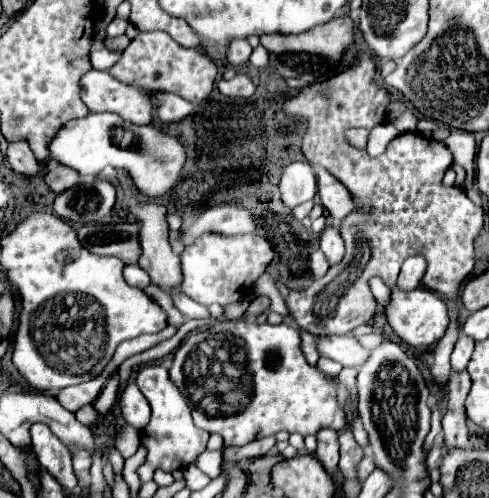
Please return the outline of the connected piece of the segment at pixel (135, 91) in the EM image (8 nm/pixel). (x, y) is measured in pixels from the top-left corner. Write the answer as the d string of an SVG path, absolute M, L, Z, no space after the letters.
M90 70L82 76L82 102L90 112L112 112L132 124L150 124L154 102L144 88L118 82L108 72Z

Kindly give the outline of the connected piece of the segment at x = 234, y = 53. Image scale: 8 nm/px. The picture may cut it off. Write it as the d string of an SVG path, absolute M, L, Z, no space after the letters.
M232 40L226 60L228 60L232 66L242 66L242 64L248 62L250 52L252 52L252 48L250 48L248 40Z

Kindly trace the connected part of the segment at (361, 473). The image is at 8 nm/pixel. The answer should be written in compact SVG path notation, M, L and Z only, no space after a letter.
M366 454L366 456L364 456L364 460L362 460L362 462L358 462L358 466L356 466L356 480L358 480L358 482L362 482L366 476L370 476L370 472L372 472L374 468L376 468L376 466L374 466L372 456L370 456L370 454Z

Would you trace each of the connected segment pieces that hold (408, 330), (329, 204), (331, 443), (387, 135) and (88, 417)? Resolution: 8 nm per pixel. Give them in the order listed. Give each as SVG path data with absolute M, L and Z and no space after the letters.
M422 286L410 290L410 292L392 288L392 302L386 310L386 318L388 318L388 324L394 328L394 332L410 346L436 344L446 334L446 328L450 324L446 302L438 294L434 294L432 290L426 290Z
M316 168L316 182L322 206L330 212L334 222L340 222L342 216L354 208L350 192L324 168Z
M324 428L316 434L318 448L316 448L316 458L322 462L324 470L330 476L338 474L338 434L330 428Z
M388 122L372 128L370 136L368 136L368 146L366 146L366 150L370 152L370 156L382 154L384 148L386 148L386 144L388 144L388 140L394 138L396 134L398 134L398 130L392 124L388 124Z
M86 404L86 406L78 408L74 414L76 414L76 418L78 418L82 424L86 424L86 426L92 426L92 424L96 422L96 418L98 418L98 412L92 408L92 404Z

